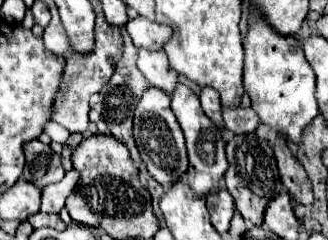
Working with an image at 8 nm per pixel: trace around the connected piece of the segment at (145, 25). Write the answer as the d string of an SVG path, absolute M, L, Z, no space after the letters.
M135 17L127 23L127 31L133 39L133 45L139 49L149 49L149 51L159 51L163 49L165 41L173 35L173 31L167 25L153 23L145 17Z

